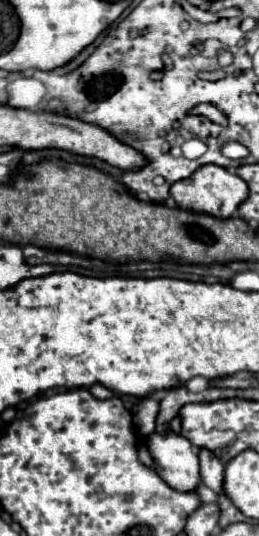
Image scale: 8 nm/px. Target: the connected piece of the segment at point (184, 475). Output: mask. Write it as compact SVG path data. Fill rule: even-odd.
M171 429L155 431L145 441L157 475L177 491L193 491L199 487L197 447Z

